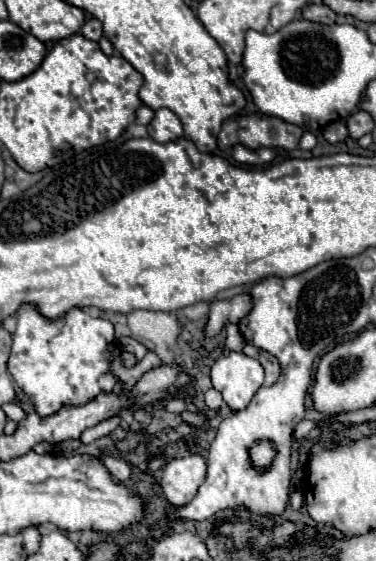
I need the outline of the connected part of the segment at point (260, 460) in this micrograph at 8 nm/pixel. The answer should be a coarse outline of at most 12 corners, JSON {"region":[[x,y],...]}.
{"region":[[256,440],[250,448],[254,468],[272,466],[276,446],[270,440]]}

